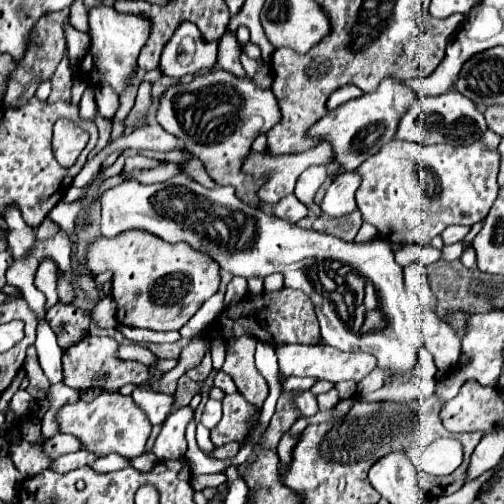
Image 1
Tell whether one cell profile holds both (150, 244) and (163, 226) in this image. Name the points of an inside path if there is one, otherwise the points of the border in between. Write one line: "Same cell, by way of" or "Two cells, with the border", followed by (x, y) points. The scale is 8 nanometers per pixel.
Two cells, with the border (102, 236), (114, 238), (126, 231), (147, 231), (168, 243), (187, 243), (190, 247), (205, 253), (214, 261), (217, 261), (221, 270)

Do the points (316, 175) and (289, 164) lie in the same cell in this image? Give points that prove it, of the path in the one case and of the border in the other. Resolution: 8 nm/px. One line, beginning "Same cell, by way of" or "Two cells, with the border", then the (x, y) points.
Two cells, with the border (295, 192), (295, 186), (298, 177), (309, 166), (312, 166), (313, 164), (325, 164), (328, 166)

